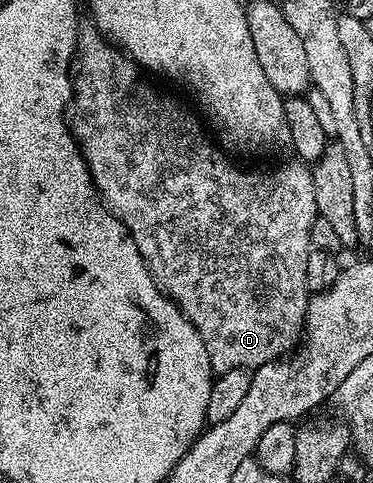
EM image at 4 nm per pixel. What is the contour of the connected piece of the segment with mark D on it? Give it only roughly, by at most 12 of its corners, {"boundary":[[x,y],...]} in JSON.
{"boundary":[[99,34],[70,126],[213,372],[301,346],[312,167],[239,171]]}

